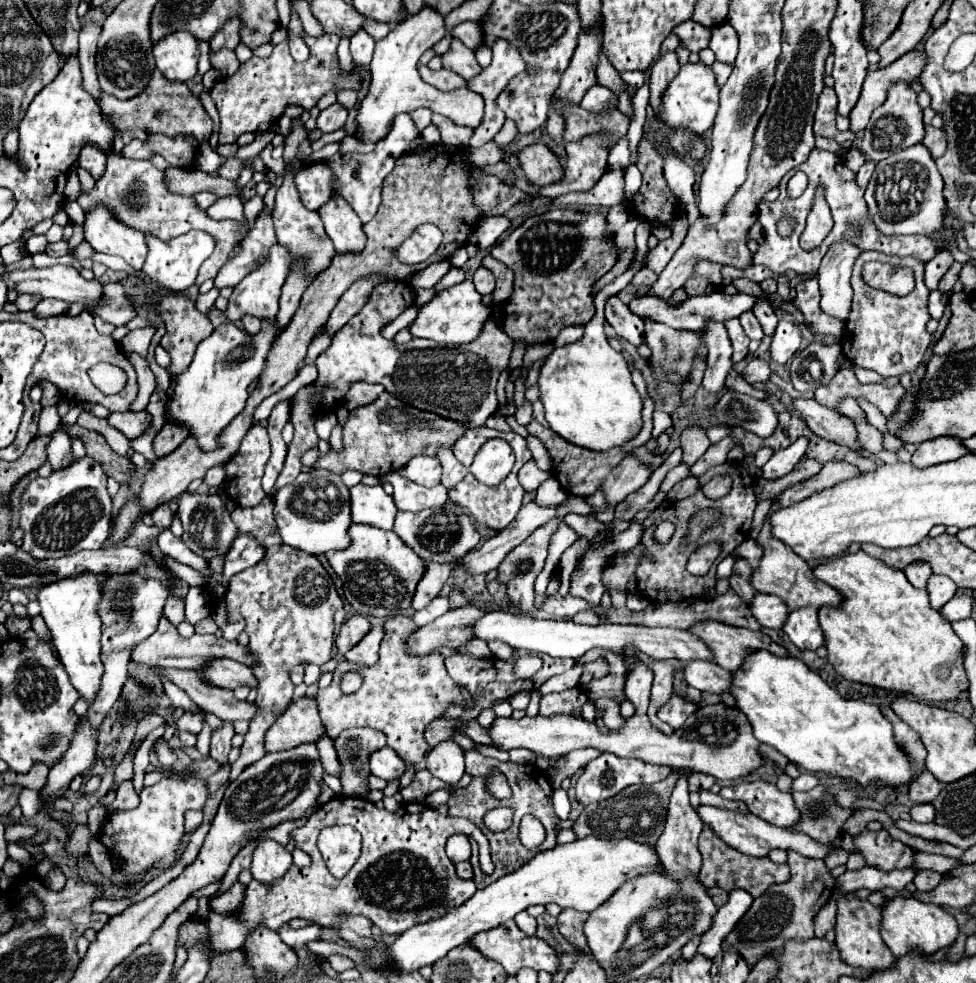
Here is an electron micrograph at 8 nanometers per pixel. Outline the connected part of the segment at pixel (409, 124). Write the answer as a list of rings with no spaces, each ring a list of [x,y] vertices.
[[[410,114],[404,116],[396,116],[394,126],[390,130],[390,134],[376,144],[376,150],[372,150],[370,154],[360,154],[360,156],[352,156],[352,154],[334,154],[328,160],[320,160],[320,162],[310,162],[308,166],[302,166],[296,174],[296,188],[300,192],[300,198],[304,202],[306,208],[310,210],[318,210],[332,194],[334,190],[338,194],[344,196],[344,200],[354,208],[354,212],[360,216],[362,222],[368,222],[374,218],[378,206],[380,206],[380,192],[382,192],[382,182],[384,178],[392,172],[396,158],[420,136],[414,120],[410,118]]]

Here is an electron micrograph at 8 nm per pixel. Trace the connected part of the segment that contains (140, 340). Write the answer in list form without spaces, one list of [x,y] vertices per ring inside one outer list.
[[[150,326],[130,330],[130,332],[122,338],[120,346],[122,346],[122,350],[124,350],[126,354],[136,352],[136,354],[140,354],[140,356],[146,356],[148,346],[150,346],[150,342],[152,342],[154,334],[156,334],[156,330],[154,330],[154,328],[150,328]]]

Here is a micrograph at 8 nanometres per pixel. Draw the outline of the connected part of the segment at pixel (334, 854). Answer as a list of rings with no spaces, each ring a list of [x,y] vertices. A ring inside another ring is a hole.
[[[326,826],[318,836],[318,850],[322,852],[332,876],[340,878],[352,868],[360,856],[360,832],[352,826]]]

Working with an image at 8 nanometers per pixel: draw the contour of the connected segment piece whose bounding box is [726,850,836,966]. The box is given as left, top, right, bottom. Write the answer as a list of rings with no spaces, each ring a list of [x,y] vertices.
[[[788,850],[788,866],[790,880],[782,884],[772,884],[762,896],[754,898],[750,910],[744,914],[740,924],[736,924],[736,928],[728,934],[726,944],[736,948],[736,952],[740,952],[750,966],[756,964],[764,956],[764,952],[780,948],[780,944],[784,944],[790,938],[798,940],[812,938],[814,936],[812,918],[828,902],[834,890],[836,878],[830,874],[824,860],[808,858],[794,850]]]

